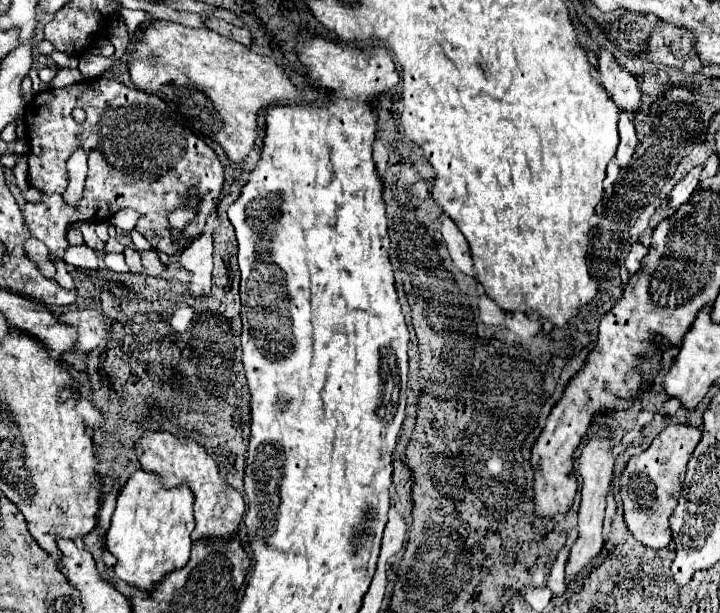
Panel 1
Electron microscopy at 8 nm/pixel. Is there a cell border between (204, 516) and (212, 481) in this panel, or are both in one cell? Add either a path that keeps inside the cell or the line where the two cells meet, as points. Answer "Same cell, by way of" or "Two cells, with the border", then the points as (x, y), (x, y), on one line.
Same cell, by way of (212, 495)

